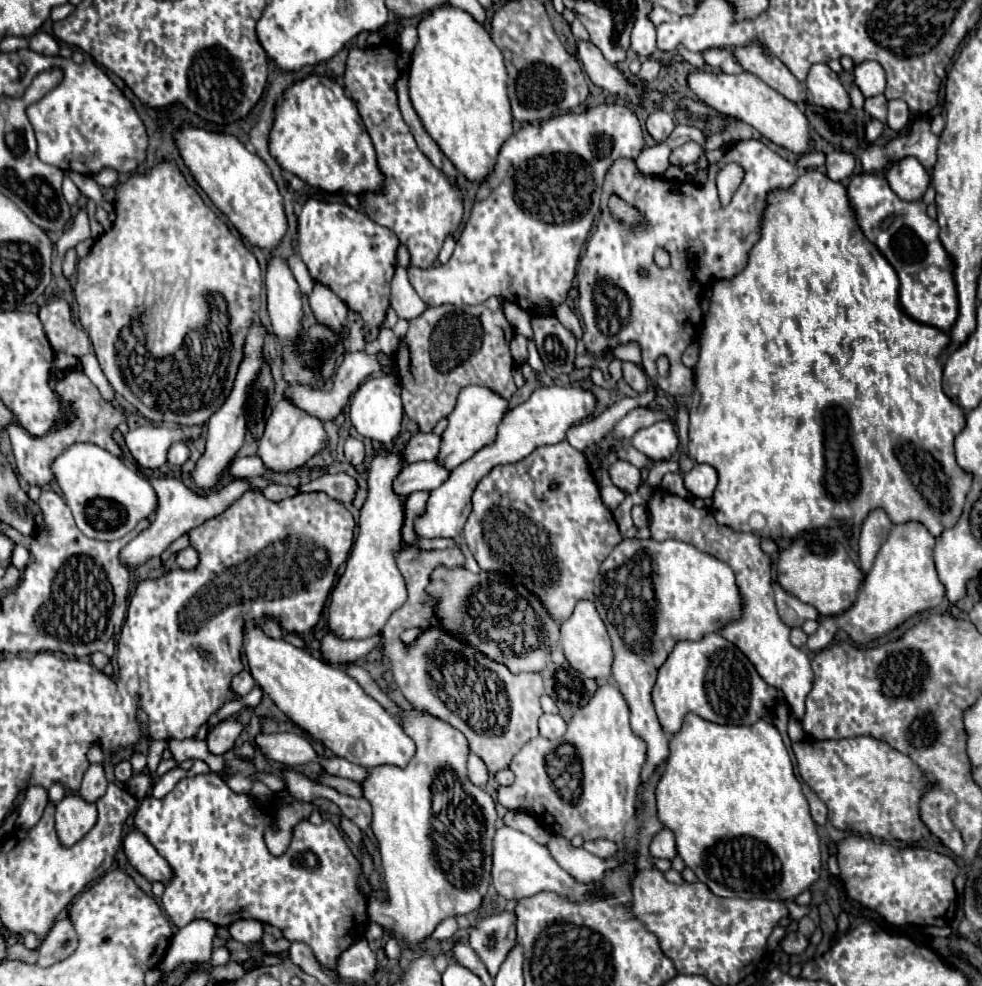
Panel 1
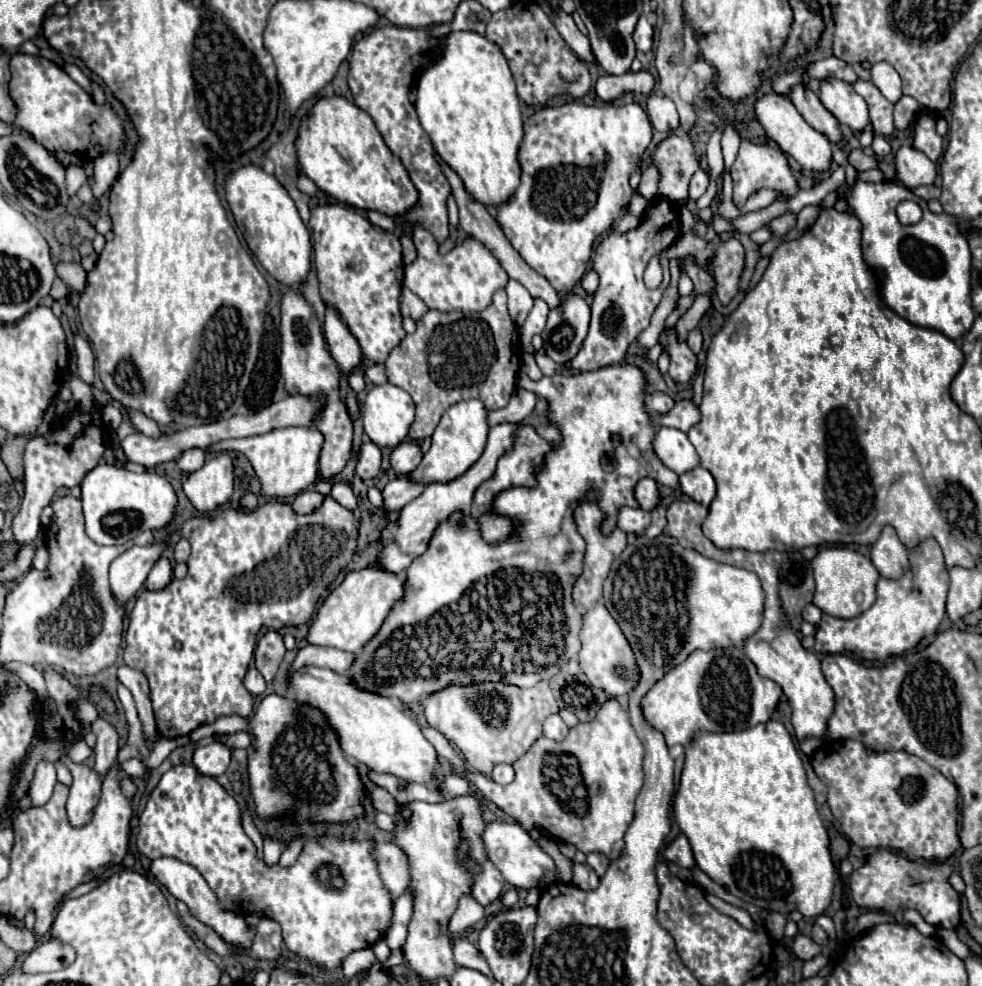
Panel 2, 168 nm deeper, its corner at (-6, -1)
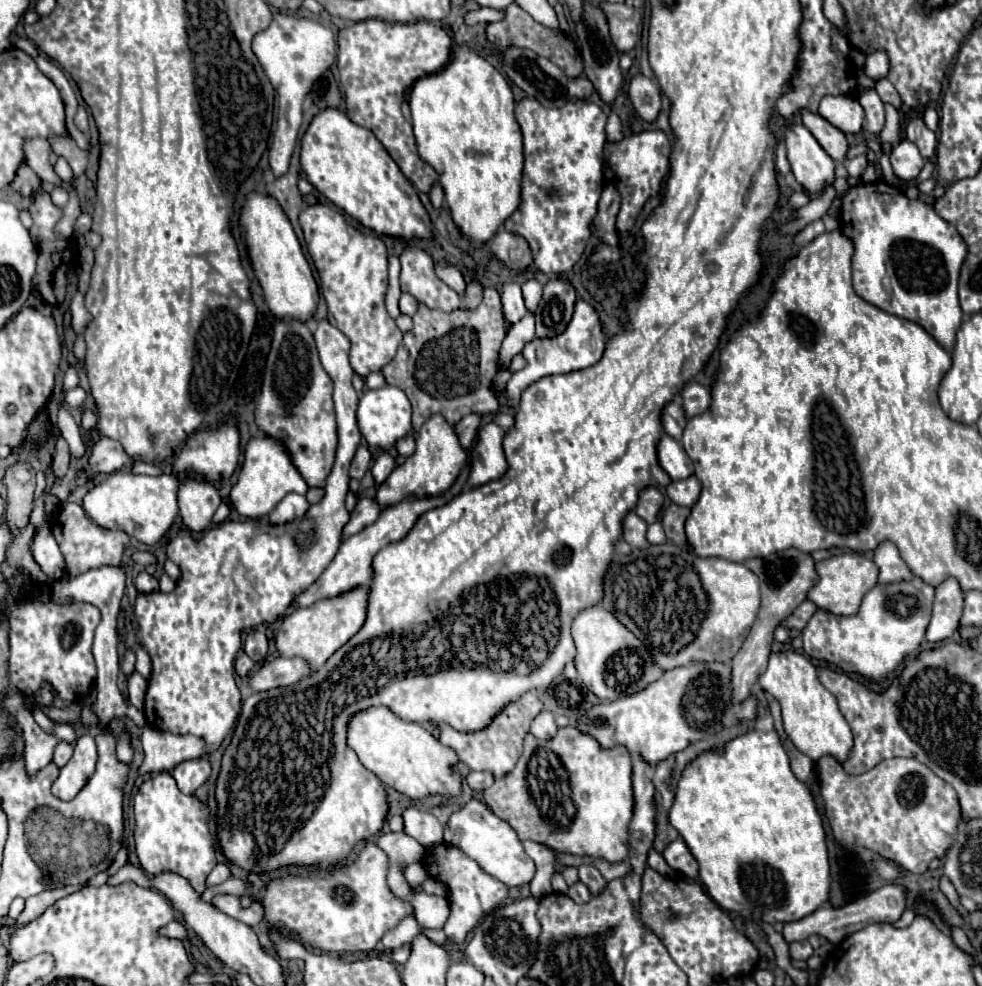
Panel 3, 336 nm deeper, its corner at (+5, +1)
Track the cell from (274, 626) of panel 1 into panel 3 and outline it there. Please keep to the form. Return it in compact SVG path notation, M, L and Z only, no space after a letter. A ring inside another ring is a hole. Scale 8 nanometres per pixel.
M262 629L250 631L244 639L244 653L254 661L254 663L262 663L266 659L268 653L268 639L264 635Z

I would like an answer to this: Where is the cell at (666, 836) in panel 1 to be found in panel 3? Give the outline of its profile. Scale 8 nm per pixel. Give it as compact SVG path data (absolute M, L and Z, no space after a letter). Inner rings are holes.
M682 839L672 841L672 843L664 849L662 855L664 855L666 863L668 863L672 869L682 871L684 875L688 875L688 877L692 877L692 879L698 877L698 863L696 863L696 859L692 857L690 849L686 847L686 843L684 843Z

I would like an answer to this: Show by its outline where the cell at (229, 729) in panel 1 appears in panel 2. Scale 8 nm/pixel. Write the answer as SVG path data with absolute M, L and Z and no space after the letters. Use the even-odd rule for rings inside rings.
M211 741L195 749L193 753L193 767L197 769L197 773L213 779L225 773L225 769L229 767L229 761L231 761L231 751L219 741Z

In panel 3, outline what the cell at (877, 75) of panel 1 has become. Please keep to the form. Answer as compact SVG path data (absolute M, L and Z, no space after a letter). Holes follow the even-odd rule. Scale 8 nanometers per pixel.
M876 51L872 55L866 57L866 65L864 65L864 73L872 79L872 81L880 81L888 75L888 57L882 51Z

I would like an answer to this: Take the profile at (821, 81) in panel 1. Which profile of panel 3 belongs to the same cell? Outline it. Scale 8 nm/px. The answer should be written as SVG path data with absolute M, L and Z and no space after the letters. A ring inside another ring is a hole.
M826 95L820 101L818 113L844 133L858 133L862 129L864 109L852 95Z

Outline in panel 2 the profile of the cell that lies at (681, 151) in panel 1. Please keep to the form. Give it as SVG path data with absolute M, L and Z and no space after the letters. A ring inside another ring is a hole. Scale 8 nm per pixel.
M671 133L655 147L651 161L653 165L657 165L661 175L659 197L683 205L689 199L689 181L693 173L699 169L693 141L689 137L679 137Z

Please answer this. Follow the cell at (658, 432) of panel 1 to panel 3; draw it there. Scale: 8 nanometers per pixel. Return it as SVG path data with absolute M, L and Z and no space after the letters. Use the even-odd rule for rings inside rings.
M662 435L662 439L658 441L658 461L660 461L660 467L672 477L672 481L686 479L694 473L692 461L688 459L680 443L668 435Z

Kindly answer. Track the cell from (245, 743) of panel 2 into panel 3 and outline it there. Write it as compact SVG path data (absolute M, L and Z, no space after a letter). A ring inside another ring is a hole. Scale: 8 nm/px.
M152 727L142 729L144 747L144 769L146 773L170 771L186 759L196 759L206 753L206 743L194 735L174 735L166 731L156 731Z

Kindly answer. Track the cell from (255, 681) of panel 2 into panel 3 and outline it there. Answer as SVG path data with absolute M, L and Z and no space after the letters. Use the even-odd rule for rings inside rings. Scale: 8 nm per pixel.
M240 651L240 653L238 653L238 659L236 659L236 673L238 673L240 677L246 677L246 675L250 675L252 669L254 669L252 659L250 659L244 651Z

